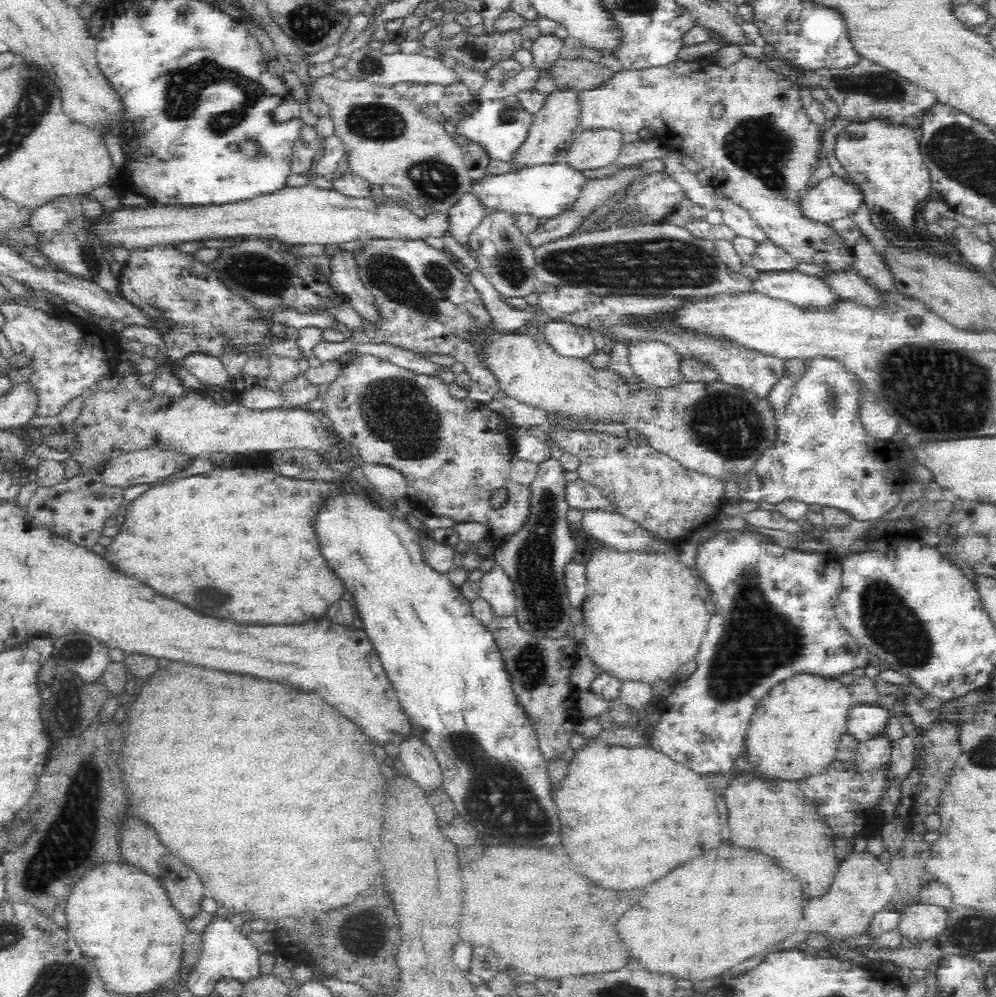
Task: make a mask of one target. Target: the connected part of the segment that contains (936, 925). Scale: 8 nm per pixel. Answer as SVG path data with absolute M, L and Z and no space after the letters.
M919 902L904 906L899 914L896 929L900 934L926 942L944 930L948 915L941 907Z

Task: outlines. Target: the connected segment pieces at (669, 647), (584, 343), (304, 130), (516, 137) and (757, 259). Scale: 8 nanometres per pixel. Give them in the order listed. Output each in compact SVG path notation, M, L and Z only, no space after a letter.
M601 545L585 555L584 564L587 588L581 605L584 626L581 643L599 667L599 672L623 682L632 680L651 686L671 682L684 664L696 658L711 616L704 606L704 600L696 598L699 576L695 570L684 565L678 556L618 552Z
M550 320L541 326L540 338L560 356L585 359L594 352L593 335L584 326Z
M305 124L300 127L299 135L294 141L293 153L290 157L291 174L308 172L320 153L318 139L319 136L315 127Z
M512 95L480 101L477 109L459 122L456 131L469 142L480 143L490 159L509 161L512 153L524 142L532 123L533 114L521 105L518 97Z
M766 240L757 243L756 250L750 262L759 273L777 273L791 271L796 268L797 260L784 249Z

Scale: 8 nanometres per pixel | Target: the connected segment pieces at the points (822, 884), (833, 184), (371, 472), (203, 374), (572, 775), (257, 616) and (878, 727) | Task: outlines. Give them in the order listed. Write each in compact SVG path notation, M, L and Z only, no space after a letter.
M752 771L731 778L734 780L730 780L725 790L725 802L730 814L732 844L774 856L780 866L794 872L804 888L804 898L810 900L825 896L838 873L841 861L836 857L834 834L830 826L824 824L815 806L806 802L798 784L760 780Z
M834 175L810 186L799 201L804 220L829 224L838 218L854 216L862 205L862 194L853 181Z
M363 463L361 466L366 479L385 498L384 506L390 506L406 497L406 479L400 471L384 464Z
M202 353L188 355L180 365L196 376L204 385L227 387L228 373L220 357Z
M600 736L588 738L583 748L574 753L568 772L556 790L566 852L584 876L610 890L648 886L668 870L674 870L722 842L716 796L708 790L702 776L650 746L624 748L610 745Z
M247 460L230 468L220 466L203 474L154 484L127 506L125 520L120 531L113 536L112 542L105 547L102 557L110 561L116 569L122 570L124 574L130 574L130 576L142 580L144 584L152 586L160 594L174 598L174 600L194 608L196 612L200 612L204 616L222 616L222 618L230 618L230 620L236 620L236 622L242 622L242 624L248 624L248 622L260 622L260 624L300 624L300 622L308 622L308 620L314 620L316 616L326 614L330 604L340 600L346 592L344 582L336 576L334 570L328 568L326 558L320 552L318 534L316 534L318 512L322 510L326 500L330 500L330 498L334 498L334 494L338 494L339 489L339 485L332 484L332 482L300 480L285 477L276 474L276 472L270 472L270 470L258 470L258 468L253 468Z
M853 705L849 710L847 732L858 742L866 742L885 734L890 712L876 705Z

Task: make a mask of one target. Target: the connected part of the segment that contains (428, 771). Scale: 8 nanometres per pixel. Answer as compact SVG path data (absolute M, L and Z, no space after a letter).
M410 733L399 745L399 759L404 763L408 775L424 791L442 786L441 768L432 747L419 737Z

